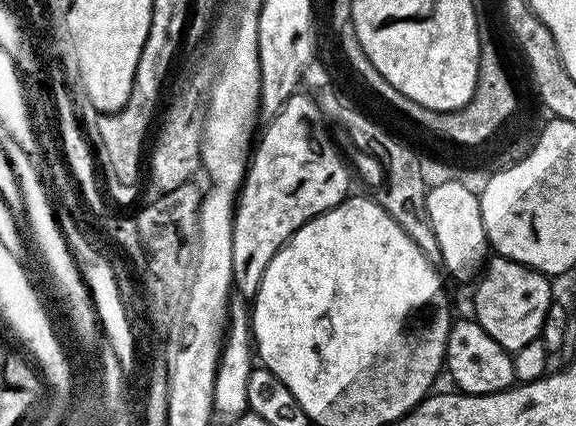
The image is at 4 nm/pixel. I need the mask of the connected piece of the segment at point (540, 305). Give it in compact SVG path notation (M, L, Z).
M492 257L483 267L475 289L475 321L501 344L508 352L517 348L525 348L534 338L540 337L545 324L545 312L549 312L553 295L551 295L552 279L540 270L531 270L520 262L508 258Z

